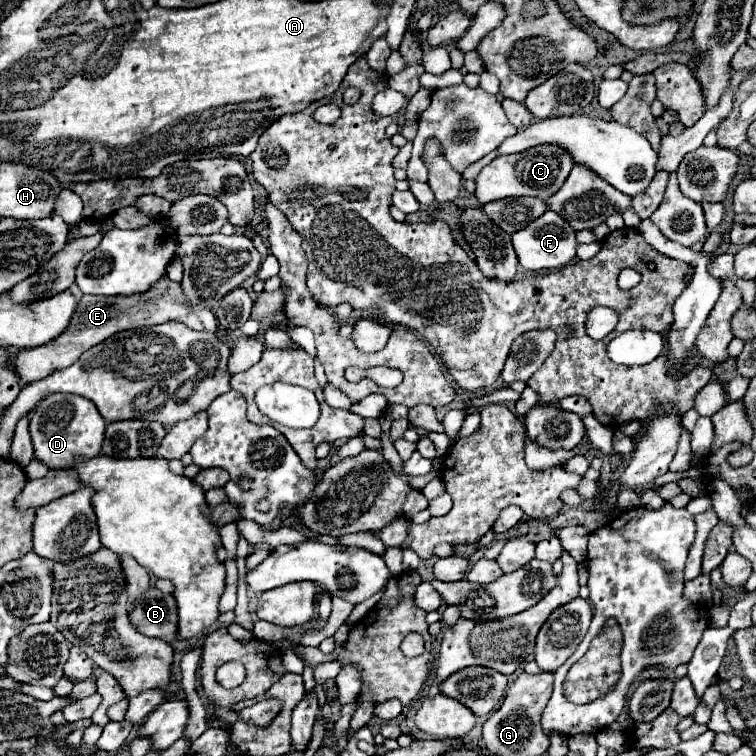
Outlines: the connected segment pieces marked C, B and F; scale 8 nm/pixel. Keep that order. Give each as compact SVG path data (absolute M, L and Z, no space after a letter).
M536 146L520 154L498 156L488 166L484 166L482 172L476 176L474 196L482 206L510 196L536 196L540 200L546 200L560 190L570 170L572 170L572 158L558 146Z
M150 586L144 594L130 604L128 616L132 626L152 638L162 638L172 642L176 638L178 626L178 608L172 594L160 592L156 586Z
M546 210L544 216L540 216L532 224L528 224L524 230L514 232L512 244L514 244L520 266L526 268L526 270L534 270L534 272L556 270L556 268L562 268L562 266L570 264L572 258L576 256L576 248L578 248L576 232L572 230L572 226L552 210Z

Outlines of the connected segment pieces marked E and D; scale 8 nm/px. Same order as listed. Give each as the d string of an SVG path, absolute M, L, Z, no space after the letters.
M164 278L148 294L142 294L142 296L82 296L68 328L60 336L56 336L56 340L50 340L48 344L20 350L14 358L14 372L20 378L22 386L28 386L36 380L42 380L44 376L50 376L56 370L72 366L80 358L80 354L104 342L116 332L142 328L142 326L154 326L168 320L178 320L194 330L210 330L210 332L218 330L216 316L210 308L196 308L188 304L182 292L182 286L178 282Z
M50 394L36 406L30 418L34 458L52 470L70 468L76 458L94 458L100 454L104 430L106 422L88 398L76 394Z

